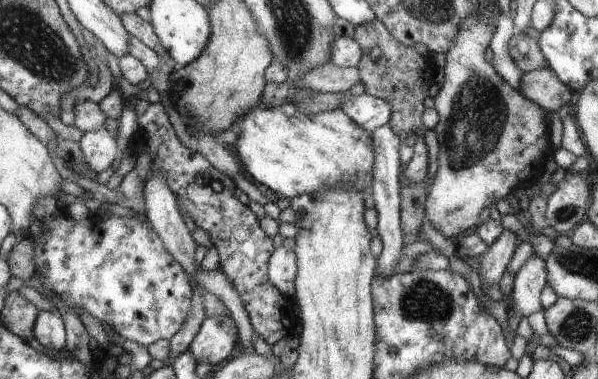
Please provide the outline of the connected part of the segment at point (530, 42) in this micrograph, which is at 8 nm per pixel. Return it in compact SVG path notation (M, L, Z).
M515 33L509 39L508 48L511 59L523 73L550 68L537 39L531 36Z

